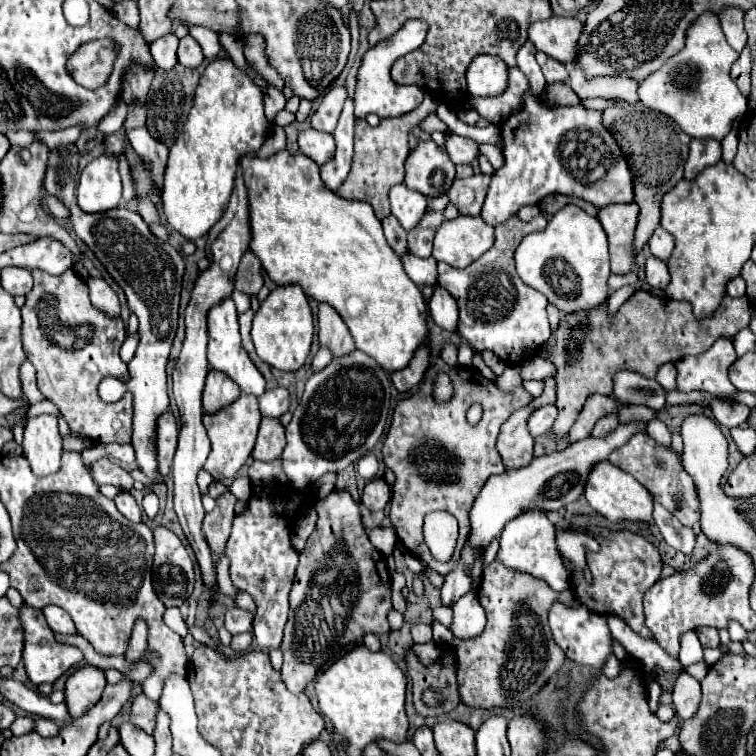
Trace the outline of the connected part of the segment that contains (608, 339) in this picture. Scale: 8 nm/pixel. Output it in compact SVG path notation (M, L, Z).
M635 292L615 314L615 318L607 316L607 306L601 308L593 308L591 312L579 312L579 314L569 314L569 316L561 316L559 322L559 330L557 330L557 344L553 354L549 356L549 360L557 366L557 410L559 416L553 424L553 432L557 436L563 436L569 432L569 428L573 426L577 414L583 408L583 402L587 398L587 394L591 392L599 392L599 394L611 394L613 392L613 376L621 370L631 370L637 372L645 378L655 378L655 372L661 364L665 362L677 362L683 356L689 354L701 354L707 348L713 346L713 342L721 336L725 338L733 338L739 330L747 328L749 320L753 314L753 306L749 304L749 298L733 298L729 294L723 296L717 312L713 312L713 316L709 318L701 318L697 320L691 312L691 304L689 302L675 302L675 300L667 300L667 298L659 298L653 296L649 292Z

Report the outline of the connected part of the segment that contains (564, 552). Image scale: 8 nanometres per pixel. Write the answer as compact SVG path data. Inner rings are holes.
M561 530L557 532L557 546L563 558L571 560L577 568L585 564L585 552L587 550L597 550L597 542L593 536L583 536L579 532L569 532Z

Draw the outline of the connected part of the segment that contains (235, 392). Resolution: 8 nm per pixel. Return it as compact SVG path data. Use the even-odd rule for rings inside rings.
M211 370L207 374L207 382L203 390L203 410L209 414L217 412L219 408L233 404L239 398L239 394L241 390L237 388L237 384L233 384L233 380L229 380L229 376L225 376L223 372Z

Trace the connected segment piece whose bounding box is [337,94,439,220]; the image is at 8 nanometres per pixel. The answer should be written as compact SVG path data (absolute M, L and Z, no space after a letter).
M425 94L425 100L409 114L405 116L395 116L395 118L385 118L381 120L379 126L369 126L365 120L355 120L355 154L353 154L353 164L347 180L341 184L337 194L345 200L363 200L369 202L375 210L375 216L383 220L389 216L389 190L395 184L403 182L403 162L409 154L409 130L413 130L417 124L425 120L427 114L433 114L437 110L437 96Z

